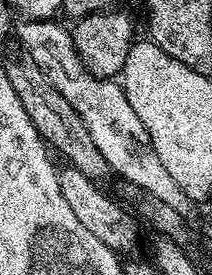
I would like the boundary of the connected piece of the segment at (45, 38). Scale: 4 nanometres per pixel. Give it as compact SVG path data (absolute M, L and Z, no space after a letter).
M24 20L17 25L16 35L22 40L26 52L30 52L34 64L42 68L46 80L50 80L50 84L66 96L70 108L82 116L82 124L86 124L86 132L90 132L90 140L94 140L98 152L102 152L102 160L106 160L109 171L125 178L123 181L127 185L139 188L147 197L162 200L162 204L170 204L170 208L188 216L194 203L182 188L178 188L178 183L170 177L170 172L166 172L162 160L158 160L147 141L141 140L145 137L144 126L138 120L138 112L130 108L123 85L116 80L95 78L82 64L74 48L71 29L58 23L56 20Z

